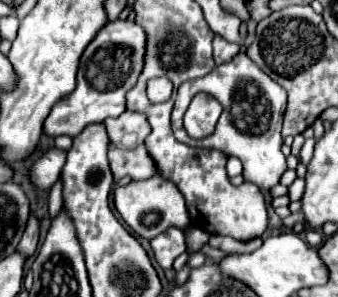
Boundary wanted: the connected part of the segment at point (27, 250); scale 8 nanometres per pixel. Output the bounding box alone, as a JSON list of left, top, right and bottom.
[18,213,40,257]

